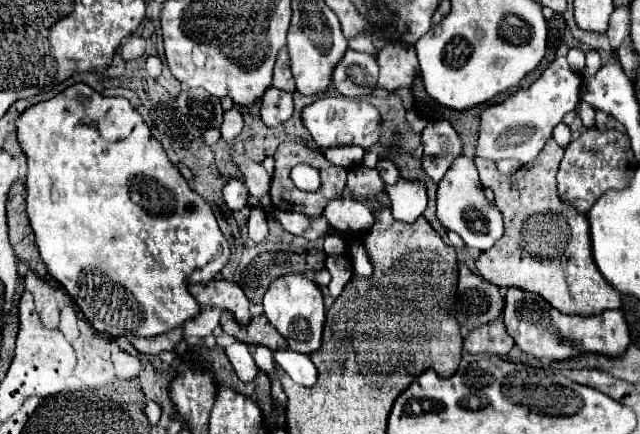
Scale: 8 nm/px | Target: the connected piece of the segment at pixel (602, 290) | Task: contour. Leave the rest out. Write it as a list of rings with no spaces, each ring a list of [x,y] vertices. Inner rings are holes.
[[[546,141],[542,153],[528,165],[520,167],[514,175],[498,173],[494,161],[476,157],[474,163],[480,173],[480,183],[494,191],[496,207],[504,217],[504,237],[486,253],[478,255],[476,267],[480,275],[498,287],[520,287],[542,295],[552,307],[566,315],[598,315],[608,309],[620,309],[620,291],[616,291],[598,271],[592,259],[590,231],[586,215],[580,215],[572,207],[564,205],[556,195],[556,171],[562,161],[564,149],[554,141]]]

